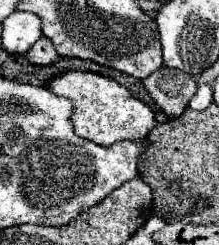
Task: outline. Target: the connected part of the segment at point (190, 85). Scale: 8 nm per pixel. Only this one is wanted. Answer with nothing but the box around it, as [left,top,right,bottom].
[142,66,198,118]

